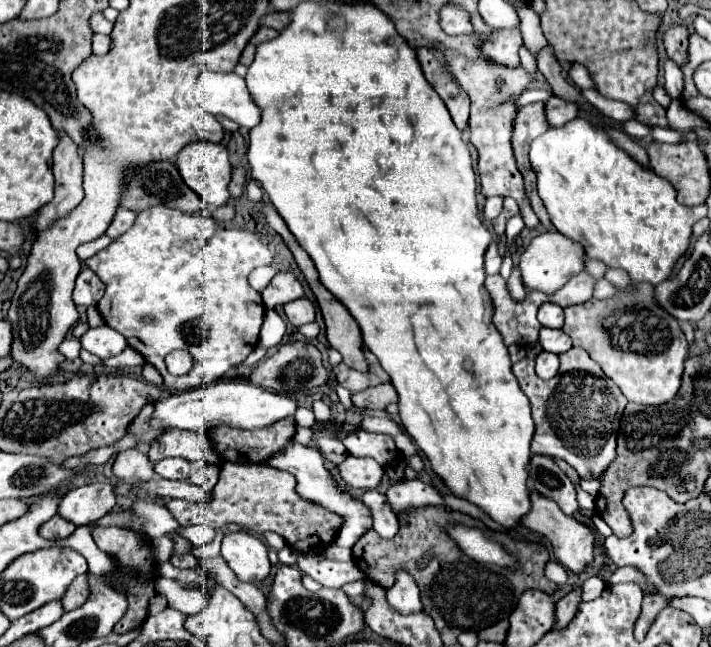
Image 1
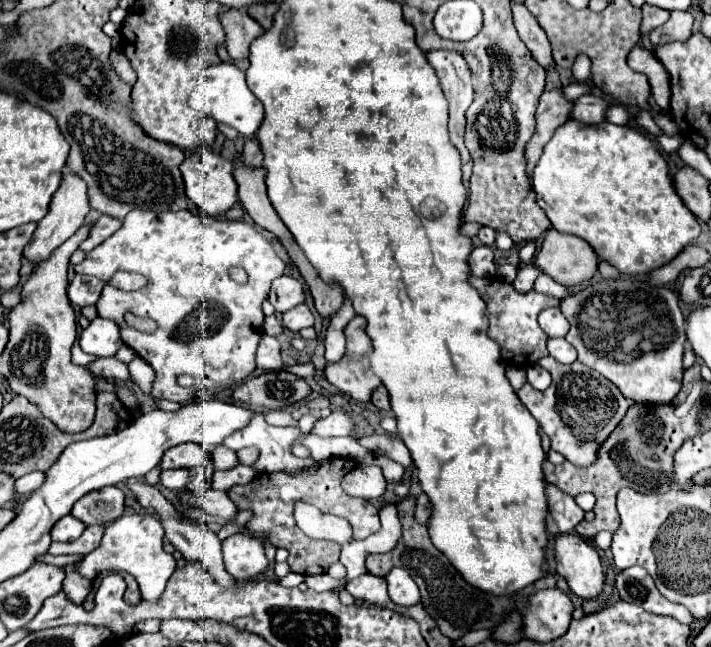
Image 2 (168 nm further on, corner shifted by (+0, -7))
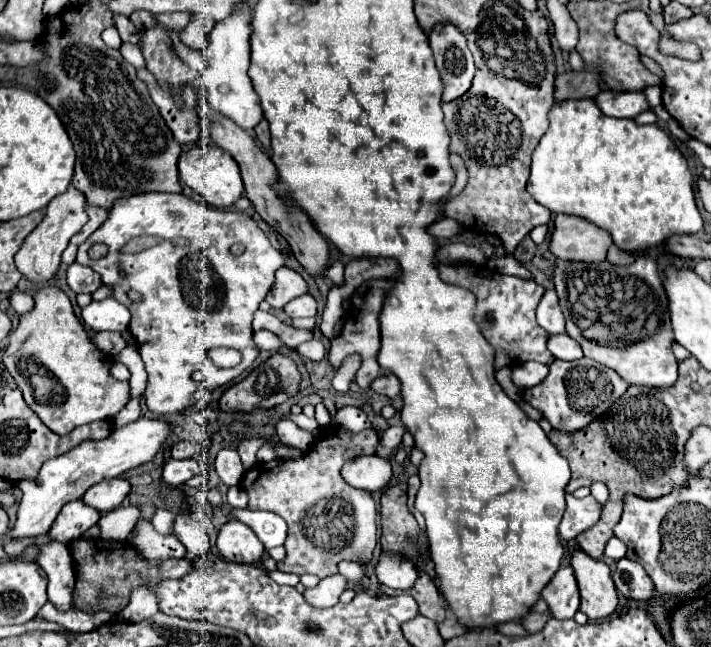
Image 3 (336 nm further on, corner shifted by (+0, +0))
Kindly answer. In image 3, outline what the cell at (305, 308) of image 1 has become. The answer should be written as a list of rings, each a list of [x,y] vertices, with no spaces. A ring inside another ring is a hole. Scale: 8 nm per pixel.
[[[302,295],[294,301],[290,301],[286,307],[284,307],[284,313],[294,319],[294,317],[314,317],[316,315],[316,301],[312,295]]]

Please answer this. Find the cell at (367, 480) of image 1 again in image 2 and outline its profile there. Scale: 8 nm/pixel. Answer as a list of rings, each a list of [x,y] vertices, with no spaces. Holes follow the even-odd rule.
[[[358,464],[354,470],[350,470],[342,478],[342,488],[350,496],[374,500],[374,498],[380,498],[384,494],[386,478],[378,466]]]

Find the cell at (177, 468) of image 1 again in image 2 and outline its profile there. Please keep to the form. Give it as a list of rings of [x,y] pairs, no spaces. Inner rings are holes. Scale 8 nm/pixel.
[[[164,470],[160,476],[160,484],[170,490],[182,490],[192,480],[190,470]]]

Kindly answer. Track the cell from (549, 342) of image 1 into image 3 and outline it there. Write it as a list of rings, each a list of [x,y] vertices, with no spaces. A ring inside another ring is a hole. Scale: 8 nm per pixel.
[[[566,333],[552,335],[548,339],[548,349],[556,359],[562,359],[562,361],[576,361],[582,357],[582,347]]]

